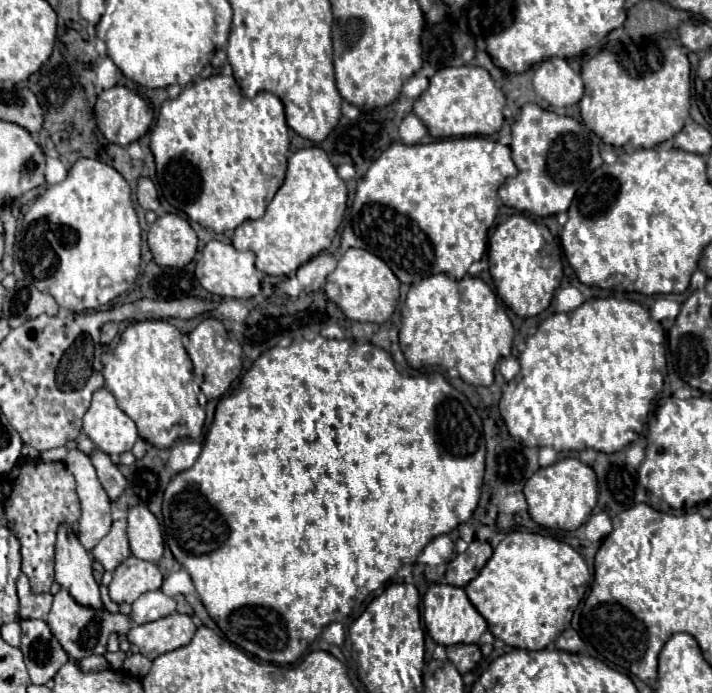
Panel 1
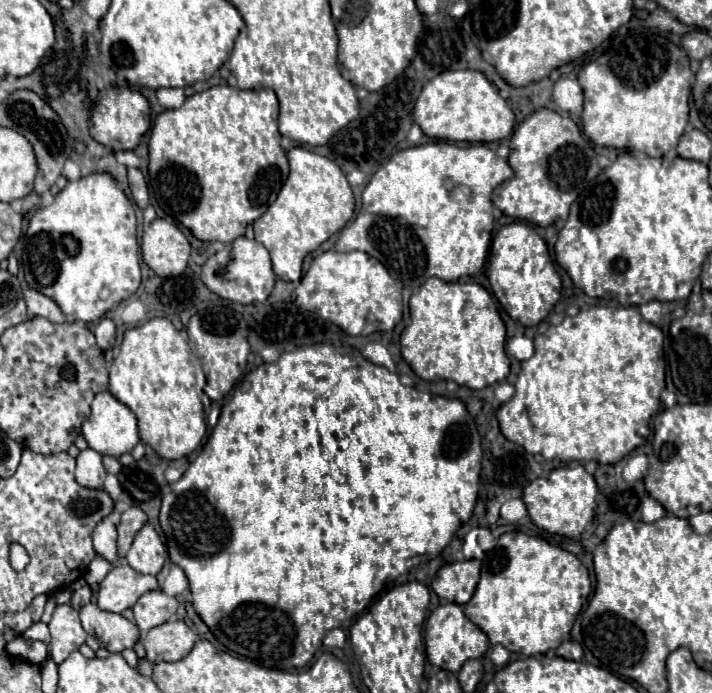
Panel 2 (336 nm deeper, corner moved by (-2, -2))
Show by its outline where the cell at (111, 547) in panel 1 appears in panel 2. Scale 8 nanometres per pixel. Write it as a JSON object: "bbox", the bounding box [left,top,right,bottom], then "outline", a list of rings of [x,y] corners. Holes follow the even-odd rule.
{"bbox":[118,506,146,562],"outline":[[[132,506],[128,510],[122,512],[122,518],[120,518],[120,524],[118,524],[118,554],[120,554],[120,560],[124,562],[124,556],[126,552],[130,550],[132,546],[132,540],[136,536],[136,532],[146,524],[146,516],[140,508]]]}

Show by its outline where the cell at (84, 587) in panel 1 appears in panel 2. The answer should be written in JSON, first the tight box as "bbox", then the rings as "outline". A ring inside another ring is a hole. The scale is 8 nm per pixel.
{"bbox":[80,601,140,654],"outline":[[[91,601],[80,608],[80,620],[82,628],[92,634],[100,642],[100,646],[106,648],[110,654],[134,648],[140,636],[136,624],[132,624],[120,614],[100,610],[96,603]]]}

